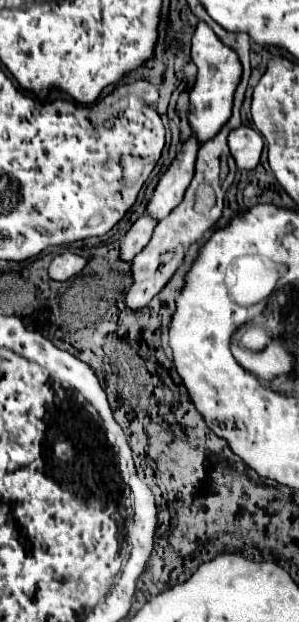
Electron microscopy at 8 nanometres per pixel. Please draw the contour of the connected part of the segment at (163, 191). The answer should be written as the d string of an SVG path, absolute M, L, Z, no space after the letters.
M194 136L188 138L186 144L180 148L176 160L172 160L168 170L160 178L160 182L146 206L146 214L152 220L156 220L156 222L164 220L172 212L172 208L176 208L182 202L184 192L194 176L194 160L196 160L198 148L200 146L194 140Z

